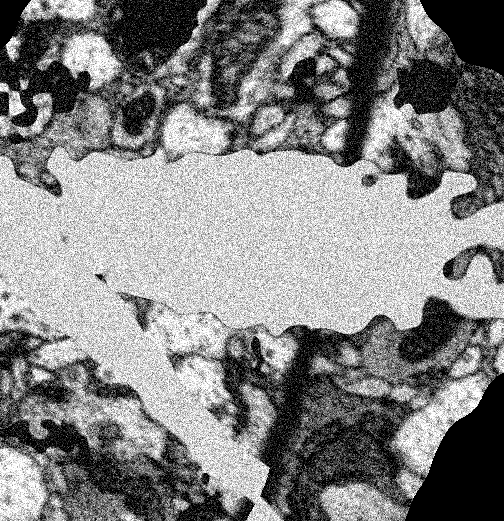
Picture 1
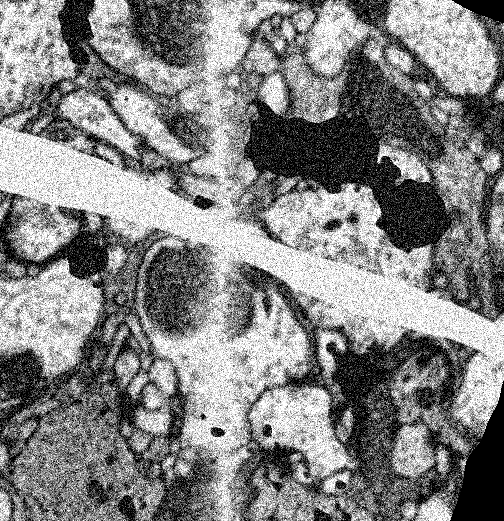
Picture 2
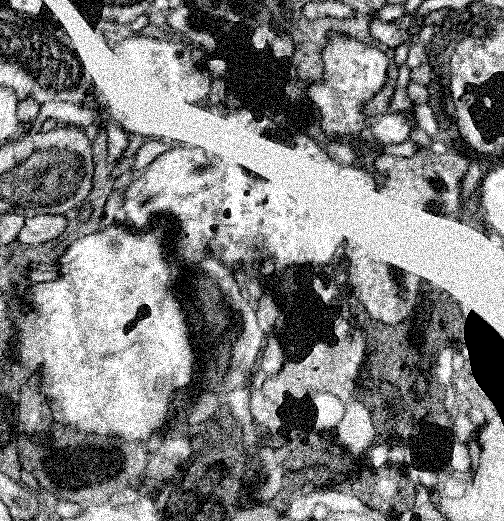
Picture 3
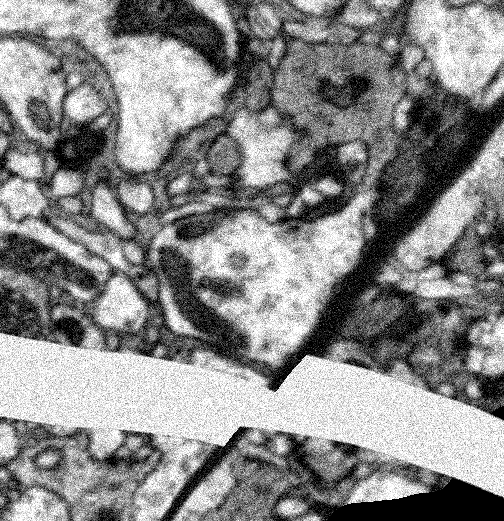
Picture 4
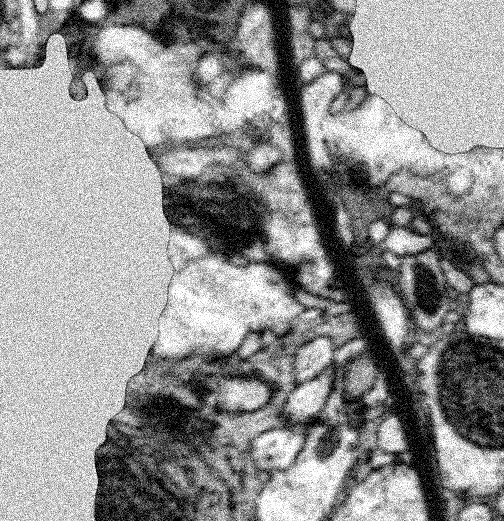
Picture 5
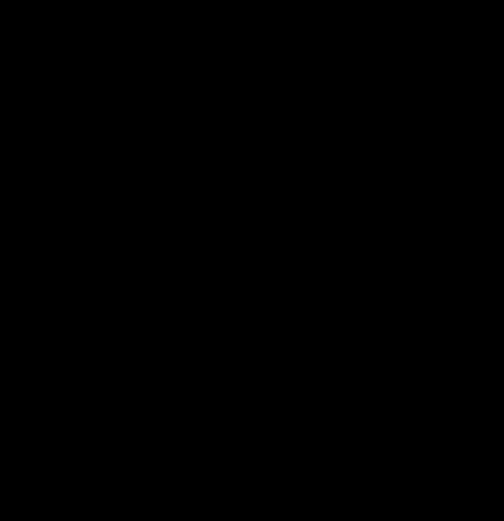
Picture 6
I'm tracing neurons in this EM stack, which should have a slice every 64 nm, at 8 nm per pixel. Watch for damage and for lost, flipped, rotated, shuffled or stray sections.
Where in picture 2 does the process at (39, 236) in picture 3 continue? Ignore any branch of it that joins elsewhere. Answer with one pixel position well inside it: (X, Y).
(113, 258)

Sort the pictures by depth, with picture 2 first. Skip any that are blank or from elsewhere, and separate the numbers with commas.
2, 4, 1, 5, 3

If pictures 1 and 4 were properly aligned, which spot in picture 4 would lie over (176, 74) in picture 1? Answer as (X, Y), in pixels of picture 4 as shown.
(46, 296)

